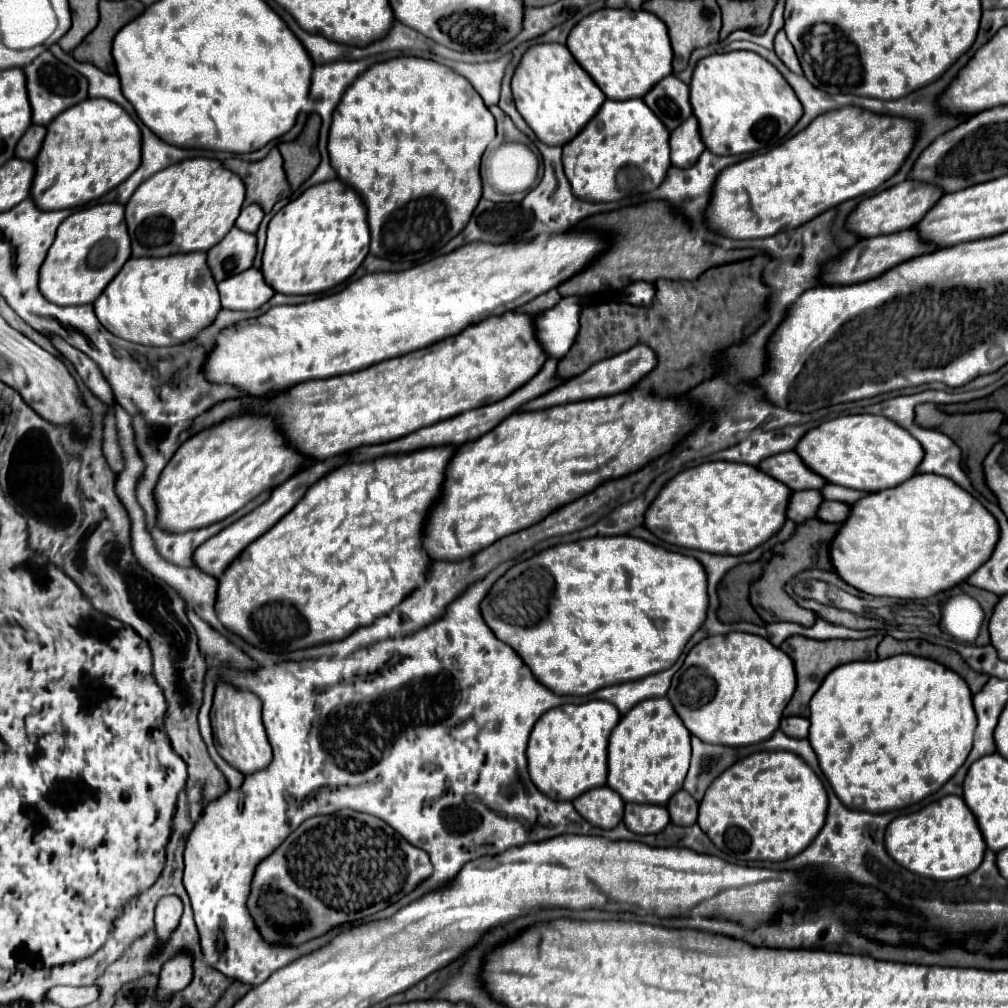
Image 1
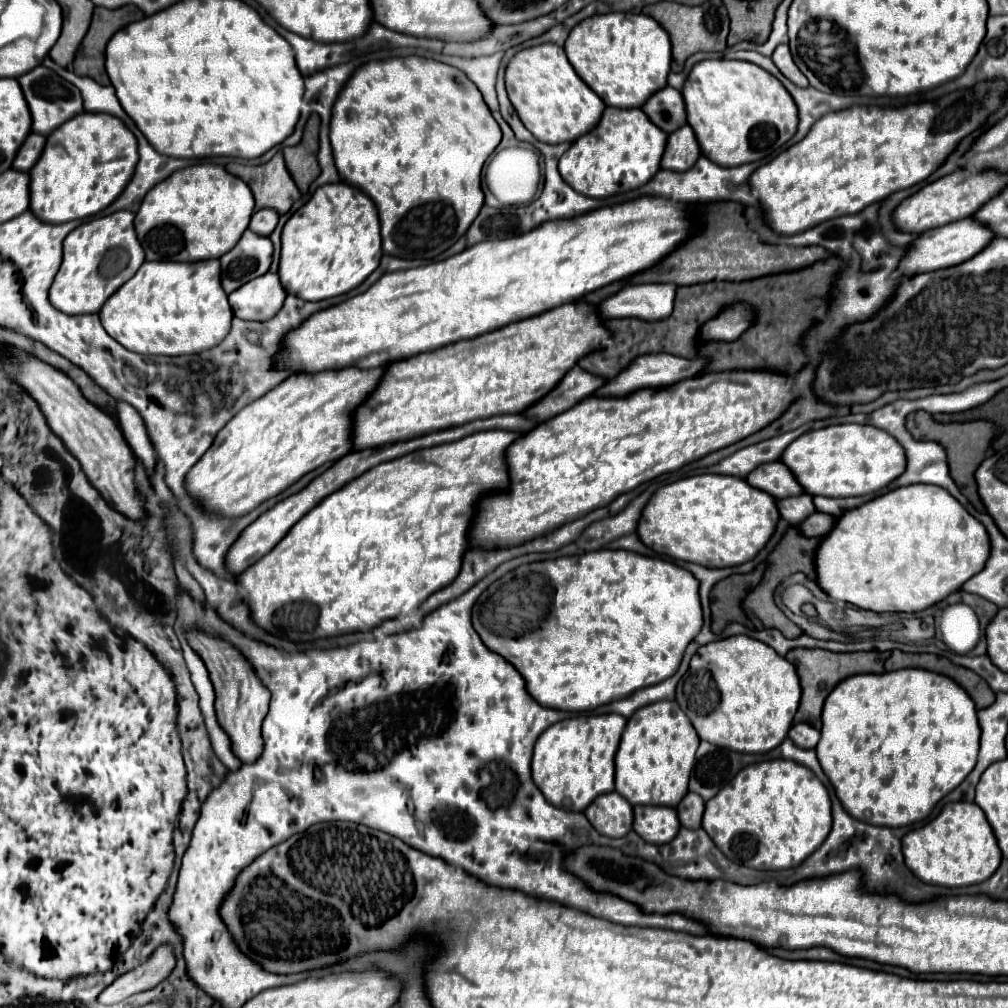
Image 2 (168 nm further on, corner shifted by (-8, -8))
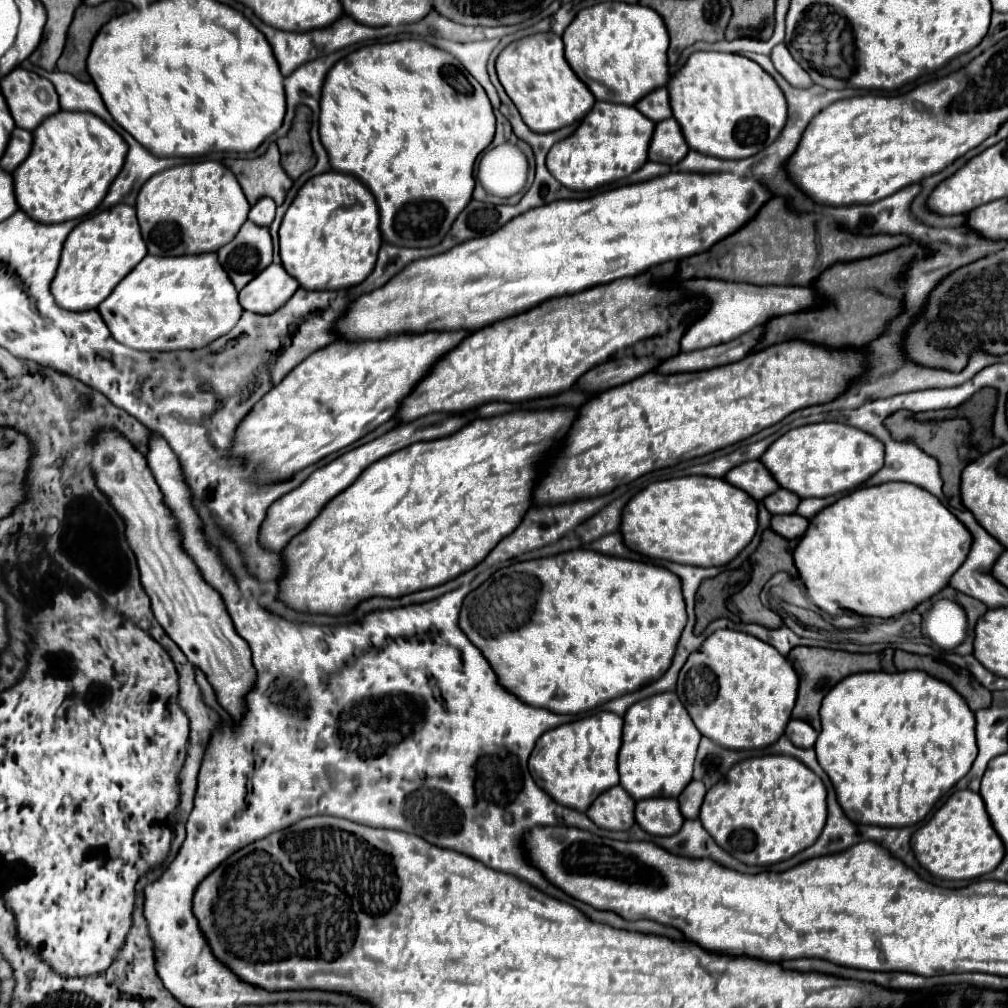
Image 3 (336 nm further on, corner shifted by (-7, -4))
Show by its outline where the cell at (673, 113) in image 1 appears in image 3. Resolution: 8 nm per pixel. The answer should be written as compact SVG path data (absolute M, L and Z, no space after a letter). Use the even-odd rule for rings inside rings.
M659 87L659 89L651 91L639 103L635 103L635 107L639 107L639 111L643 115L647 115L647 119L651 119L655 123L661 121L661 119L671 117L671 105L669 105L669 95L667 95L665 87Z

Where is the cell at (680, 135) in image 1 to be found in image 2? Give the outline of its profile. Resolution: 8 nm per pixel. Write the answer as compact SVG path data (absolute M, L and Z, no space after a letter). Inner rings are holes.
M684 125L668 137L668 145L666 145L660 167L670 169L670 171L688 171L694 167L694 163L696 163L696 159L700 159L700 155L702 155L702 151L698 147L692 127Z

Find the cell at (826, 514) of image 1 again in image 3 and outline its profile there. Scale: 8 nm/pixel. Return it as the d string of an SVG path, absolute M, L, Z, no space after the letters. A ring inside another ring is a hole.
M791 513L791 515L775 515L775 517L771 517L771 529L775 533L779 533L781 537L799 539L799 535L803 535L805 529L807 529L807 519L795 515L795 513Z

